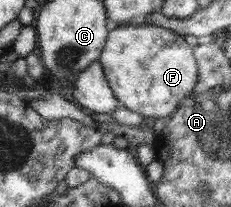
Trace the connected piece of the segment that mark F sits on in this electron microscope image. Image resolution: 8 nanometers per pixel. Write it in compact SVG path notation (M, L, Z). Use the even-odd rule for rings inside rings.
M118 25L110 31L106 47L99 61L106 71L107 81L113 88L115 97L130 111L135 111L147 121L167 119L178 109L182 98L191 94L198 81L197 60L191 55L191 47L183 41L184 37L176 35L167 28L155 25Z

